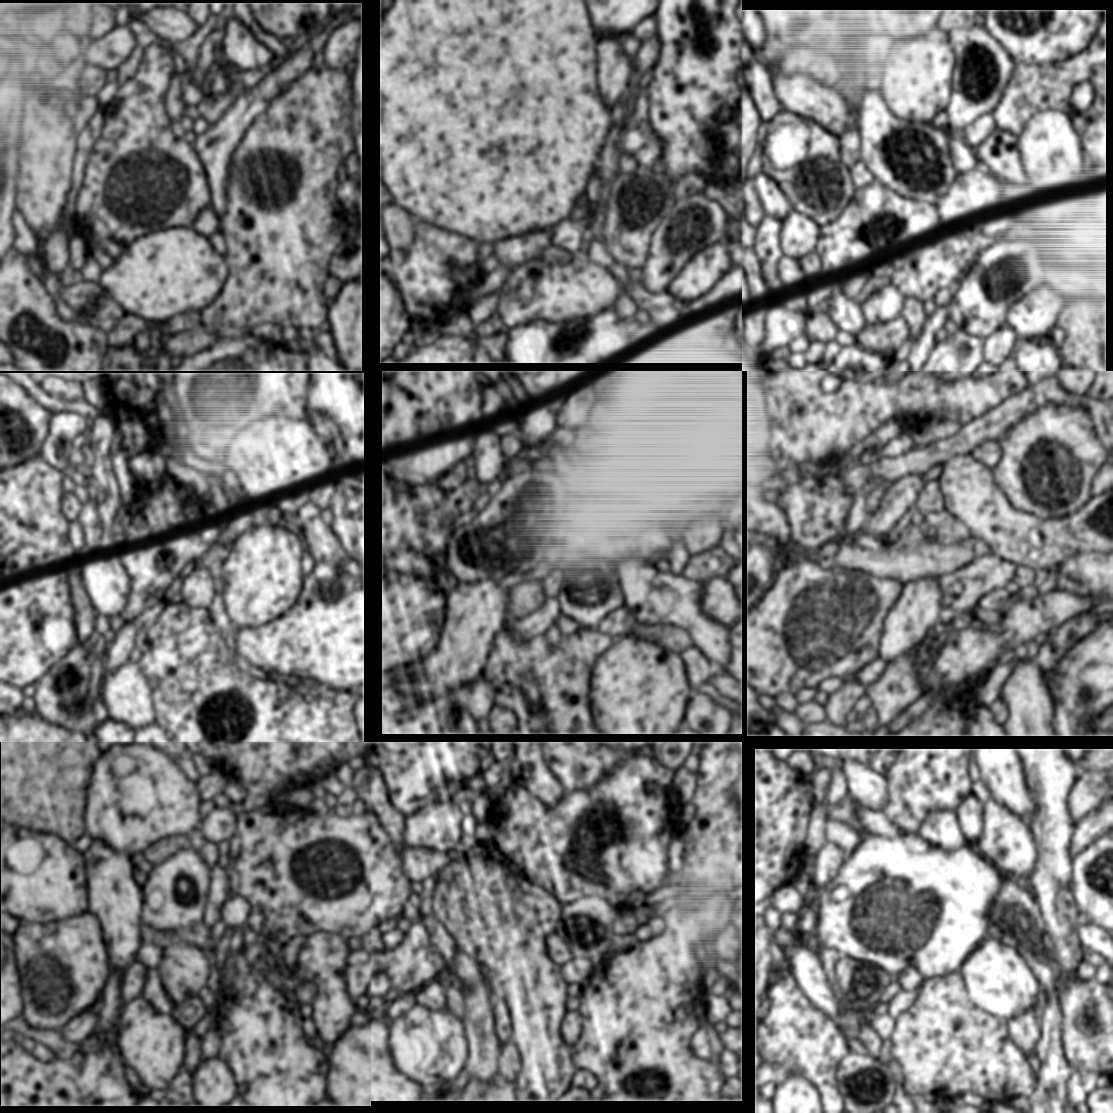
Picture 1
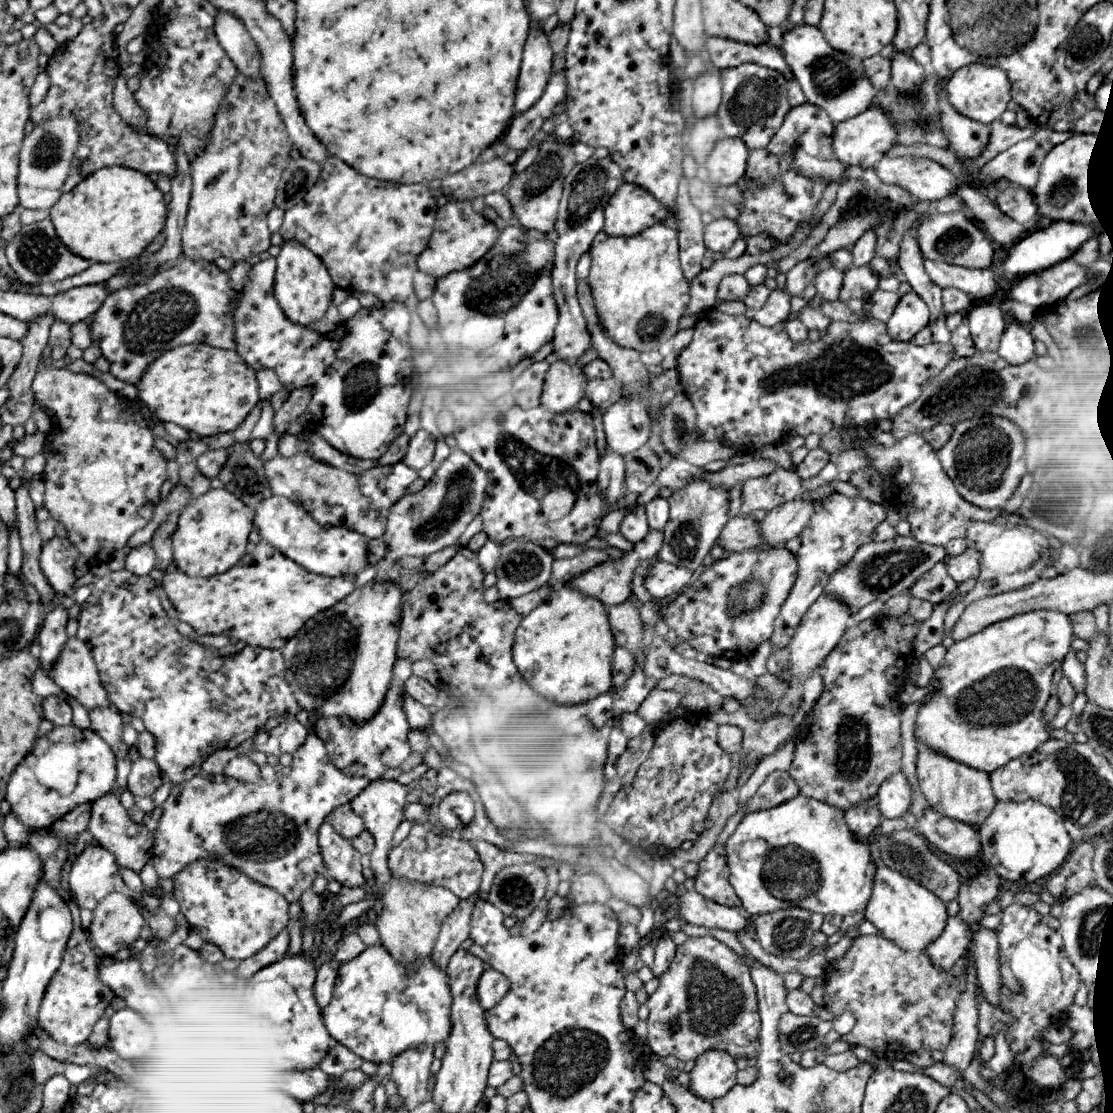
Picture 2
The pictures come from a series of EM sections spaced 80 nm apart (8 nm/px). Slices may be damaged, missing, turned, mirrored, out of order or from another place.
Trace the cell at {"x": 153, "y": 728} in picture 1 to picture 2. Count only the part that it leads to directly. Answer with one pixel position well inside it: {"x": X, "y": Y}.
{"x": 107, "y": 721}

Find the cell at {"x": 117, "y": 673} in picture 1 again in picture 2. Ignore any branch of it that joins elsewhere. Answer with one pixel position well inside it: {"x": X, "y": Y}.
{"x": 77, "y": 672}

